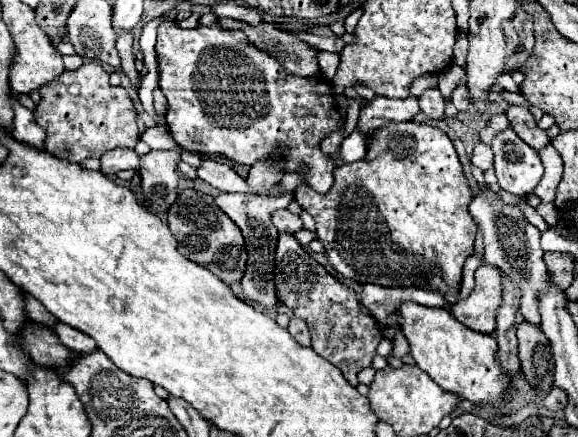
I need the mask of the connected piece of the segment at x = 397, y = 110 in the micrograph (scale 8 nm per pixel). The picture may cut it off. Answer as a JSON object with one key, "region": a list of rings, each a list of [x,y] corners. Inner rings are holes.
{"region":[[[375,96],[371,102],[361,106],[357,130],[367,134],[371,130],[389,126],[391,122],[407,122],[419,112],[419,100],[409,96],[407,100],[395,100],[387,96]]]}

